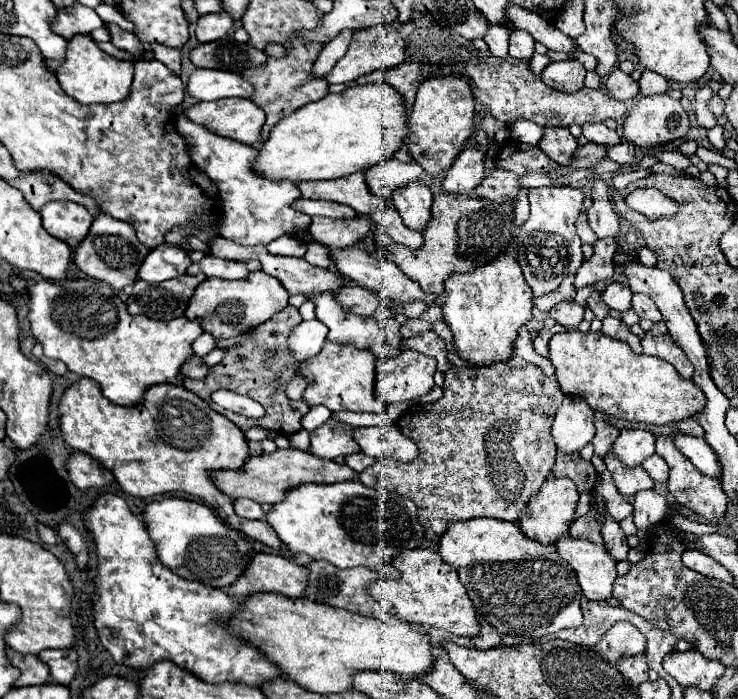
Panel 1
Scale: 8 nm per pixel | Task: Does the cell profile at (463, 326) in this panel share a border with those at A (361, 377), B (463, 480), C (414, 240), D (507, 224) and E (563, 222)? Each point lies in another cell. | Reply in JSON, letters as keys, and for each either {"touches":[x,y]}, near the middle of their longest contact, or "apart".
{"A":"apart","B":{"touches":[494,362]},"C":"apart","D":{"touches":[475,267]},"E":{"touches":[521,267]}}

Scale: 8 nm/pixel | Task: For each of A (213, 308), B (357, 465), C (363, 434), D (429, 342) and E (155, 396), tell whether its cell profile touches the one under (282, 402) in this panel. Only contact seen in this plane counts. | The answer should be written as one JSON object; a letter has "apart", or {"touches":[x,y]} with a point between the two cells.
{"A":{"touches":[270,318]},"B":"apart","C":"apart","D":"apart","E":{"touches":[195,393]}}

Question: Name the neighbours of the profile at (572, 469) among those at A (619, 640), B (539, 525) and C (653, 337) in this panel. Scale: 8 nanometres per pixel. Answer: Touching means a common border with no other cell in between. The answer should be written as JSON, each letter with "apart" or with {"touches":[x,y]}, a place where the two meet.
{"A":"apart","B":{"touches":[570,479]},"C":"apart"}

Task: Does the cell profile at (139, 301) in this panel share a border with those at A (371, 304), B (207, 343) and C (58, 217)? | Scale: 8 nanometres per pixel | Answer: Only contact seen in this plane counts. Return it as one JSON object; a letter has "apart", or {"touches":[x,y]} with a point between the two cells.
{"A":"apart","B":"apart","C":"apart"}

